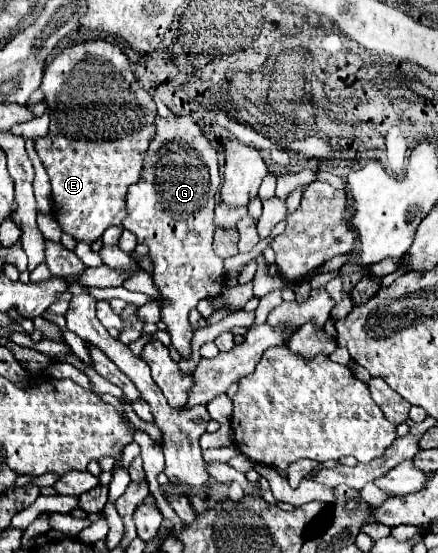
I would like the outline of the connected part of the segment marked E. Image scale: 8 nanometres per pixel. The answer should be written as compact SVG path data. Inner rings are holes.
M105 40L67 46L45 70L39 90L47 102L51 126L49 134L35 142L35 150L51 180L53 216L61 230L71 234L77 242L93 244L109 226L119 226L125 218L127 190L141 176L143 154L155 134L153 122L157 118L157 106L137 84L123 50Z

